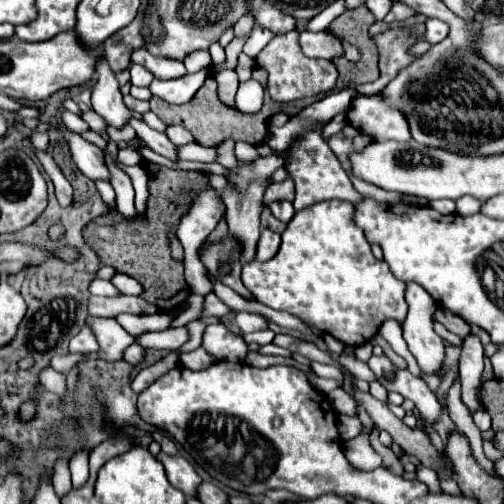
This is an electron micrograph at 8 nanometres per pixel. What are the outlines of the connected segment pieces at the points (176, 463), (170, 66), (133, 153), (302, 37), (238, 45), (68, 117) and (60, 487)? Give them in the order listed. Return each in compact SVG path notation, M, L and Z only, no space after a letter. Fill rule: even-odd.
M163 452L157 454L157 460L165 466L169 482L179 488L187 496L197 494L197 486L201 486L201 476L196 472L193 465L183 456L167 456Z
M135 50L131 54L131 62L147 66L155 74L155 78L161 78L161 80L173 80L173 78L179 78L185 74L185 66L181 60L153 56L153 54L149 54L149 50Z
M131 146L131 148L125 148L125 150L119 150L119 154L117 154L117 160L121 162L121 164L125 164L125 166L135 166L135 164L139 164L143 158L141 158L141 154Z
M323 30L323 32L299 32L299 46L301 46L303 54L309 58L331 60L333 56L343 52L339 40L333 38L327 30Z
M249 35L242 38L234 38L226 47L225 54L226 60L220 65L213 65L212 70L210 67L211 75L215 76L221 70L230 69L234 70L237 66L238 56L243 50L243 45L248 39Z
M63 112L63 122L67 124L67 128L69 128L69 130L79 132L79 134L89 130L89 126L85 126L85 122L83 122L77 114L71 114L71 112Z
M59 458L55 462L55 474L53 474L53 486L57 496L63 496L71 490L71 476L69 476L69 466L67 466L67 458Z

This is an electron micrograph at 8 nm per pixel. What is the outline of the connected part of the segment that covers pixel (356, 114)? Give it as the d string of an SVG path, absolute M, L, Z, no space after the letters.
M383 92L375 96L357 96L347 108L347 120L357 132L375 140L411 140L405 114L389 106Z

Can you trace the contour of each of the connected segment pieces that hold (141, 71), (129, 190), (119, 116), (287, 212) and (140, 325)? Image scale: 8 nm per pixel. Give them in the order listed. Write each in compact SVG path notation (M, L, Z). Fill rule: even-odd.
M131 64L131 84L133 86L149 86L153 80L153 76L149 74L149 70L145 70L143 66Z
M103 150L105 154L105 164L109 166L109 174L111 174L111 186L115 188L115 202L117 202L117 210L125 216L125 218L133 218L135 212L135 190L131 184L131 178L113 162L113 158L107 154L107 150Z
M103 56L95 64L95 76L97 76L97 82L93 86L93 98L91 98L93 110L99 116L103 116L109 126L121 128L123 124L127 124L131 114L123 104L123 96L119 90L119 82L115 78L115 72L111 70L111 66L105 62Z
M273 202L273 204L269 204L269 208L271 208L273 216L283 220L283 222L289 222L293 218L293 214L295 214L291 202Z
M119 314L115 320L133 336L139 336L143 332L157 332L171 328L173 316L169 314L151 314L151 316L135 316L135 314Z

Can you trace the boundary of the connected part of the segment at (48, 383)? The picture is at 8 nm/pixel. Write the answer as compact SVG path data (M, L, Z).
M52 367L43 369L39 374L39 379L45 387L62 396L66 392L66 375L56 372Z

